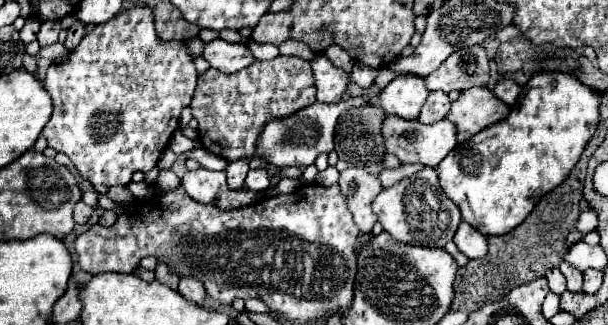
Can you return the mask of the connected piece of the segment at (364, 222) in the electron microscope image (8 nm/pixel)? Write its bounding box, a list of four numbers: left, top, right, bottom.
[339,167,381,233]

